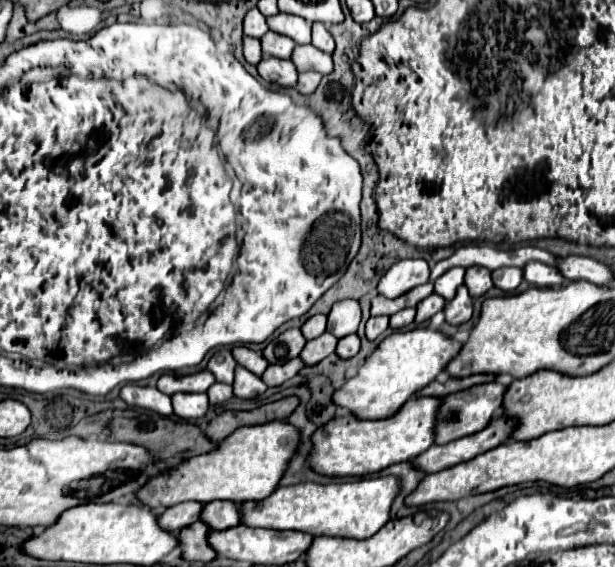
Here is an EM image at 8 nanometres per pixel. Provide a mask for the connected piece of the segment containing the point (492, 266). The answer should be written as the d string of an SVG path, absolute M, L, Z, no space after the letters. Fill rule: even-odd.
M488 242L470 243L468 246L460 246L450 258L438 262L430 272L430 282L434 282L438 276L442 276L446 270L454 266L462 266L462 268L486 266L488 270L498 270L504 266L524 268L532 260L556 266L558 258L536 246L520 246L514 250L503 250Z

